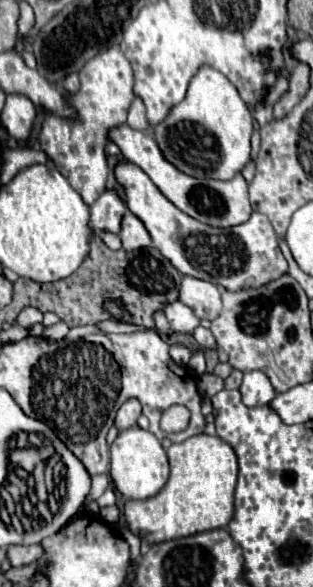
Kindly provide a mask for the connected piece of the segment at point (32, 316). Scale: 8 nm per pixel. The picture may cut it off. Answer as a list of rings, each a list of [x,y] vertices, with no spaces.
[[[26,308],[22,310],[22,314],[18,314],[18,324],[22,324],[24,328],[30,328],[32,324],[36,322],[42,322],[42,312],[40,310],[34,310],[34,308]]]

